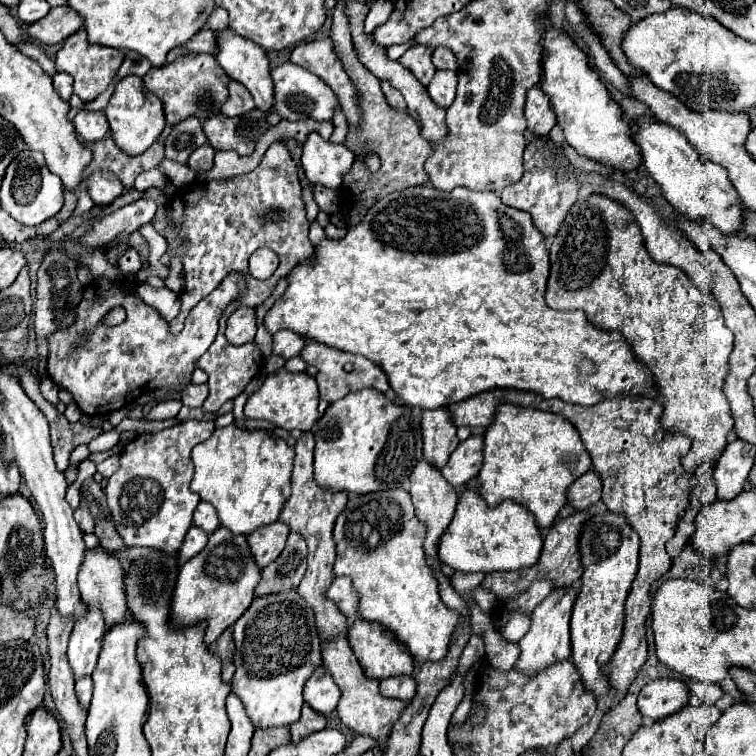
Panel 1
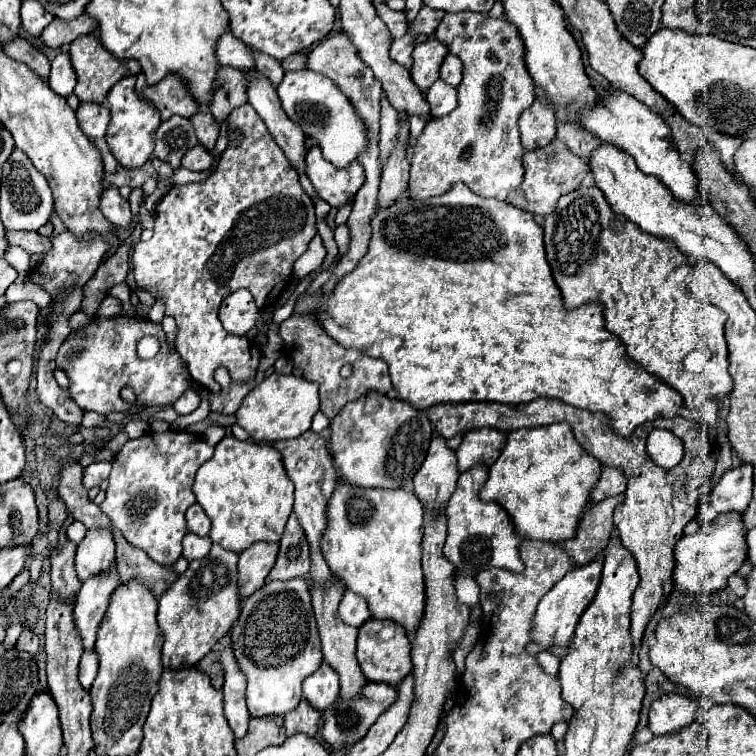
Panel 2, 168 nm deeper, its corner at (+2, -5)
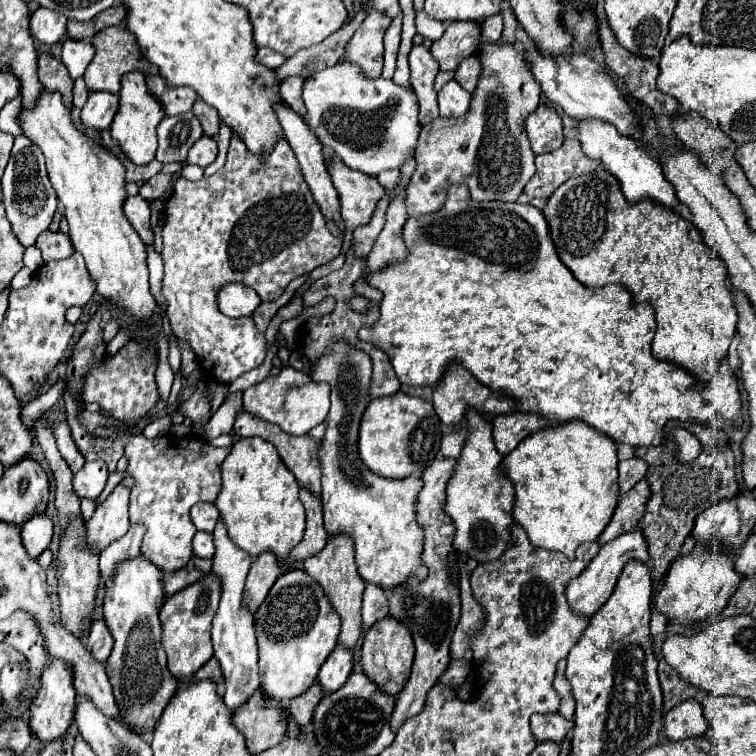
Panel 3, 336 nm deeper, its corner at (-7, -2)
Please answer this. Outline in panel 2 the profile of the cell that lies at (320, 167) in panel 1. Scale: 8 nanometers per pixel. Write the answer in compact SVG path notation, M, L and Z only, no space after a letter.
M320 147L308 151L306 167L308 179L316 187L320 199L336 209L352 203L356 191L364 185L364 169L360 163L352 163L348 169L336 169L322 157Z

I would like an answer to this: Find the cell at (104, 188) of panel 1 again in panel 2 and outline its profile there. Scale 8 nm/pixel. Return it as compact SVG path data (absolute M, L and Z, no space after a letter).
M110 187L102 193L102 201L100 201L100 211L104 213L104 217L114 223L116 227L128 227L132 223L132 213L130 213L130 205L128 199L124 199L116 187Z

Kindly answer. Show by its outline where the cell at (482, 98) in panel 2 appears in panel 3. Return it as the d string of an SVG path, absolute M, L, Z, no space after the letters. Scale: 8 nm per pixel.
M481 44L477 50L481 62L481 76L471 96L469 110L459 118L437 118L421 126L419 144L415 148L417 168L407 186L409 216L421 216L441 208L449 184L465 182L473 200L505 200L517 202L527 180L535 174L535 154L529 146L523 120L539 106L541 86L537 84L523 52L515 44Z

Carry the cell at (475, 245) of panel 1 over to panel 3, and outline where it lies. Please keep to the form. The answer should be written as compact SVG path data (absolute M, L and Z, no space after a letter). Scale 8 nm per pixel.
M451 184L441 210L437 210L433 214L423 214L421 218L415 218L415 216L407 218L407 222L403 226L403 240L407 244L407 258L397 260L395 264L381 268L381 272L377 270L377 272L371 272L367 276L367 284L375 284L375 288L383 292L381 314L379 314L375 324L363 326L359 330L359 340L375 344L379 350L383 350L391 358L391 364L393 364L395 374L397 374L401 384L413 386L413 388L435 388L441 382L443 374L447 372L449 364L453 364L457 360L459 364L463 364L471 372L471 376L477 382L481 382L483 386L487 386L493 392L501 392L501 394L517 400L519 412L535 412L535 414L541 414L545 418L553 418L557 422L581 418L583 422L587 422L589 426L597 428L599 432L611 436L613 440L625 442L631 446L661 444L663 442L663 426L667 420L693 420L699 424L709 424L713 428L721 428L723 420L729 424L741 422L741 416L739 416L741 400L739 400L737 380L735 380L733 372L729 370L729 364L725 362L725 384L709 384L709 390L703 390L703 386L699 386L697 380L689 372L673 366L671 362L655 360L651 354L651 340L655 336L653 310L649 306L633 306L629 292L625 288L621 288L619 284L601 286L597 290L589 290L583 284L579 284L575 280L575 276L561 264L561 260L555 252L553 240L549 238L549 228L547 228L545 216L535 206L519 204L519 202L501 202L501 200L475 202L475 200L471 200L469 188L465 184Z

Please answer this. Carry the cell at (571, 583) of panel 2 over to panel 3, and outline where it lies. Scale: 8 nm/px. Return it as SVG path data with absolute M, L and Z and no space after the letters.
M639 530L635 532L627 532L627 534L621 534L619 538L611 540L609 544L605 544L599 554L589 562L589 566L577 576L573 578L567 586L565 586L565 598L571 606L571 610L579 616L585 616L585 618L591 618L611 596L613 592L613 586L623 570L623 566L631 560L641 560L641 562L647 562L649 556L647 556L647 542L643 538L643 534Z

